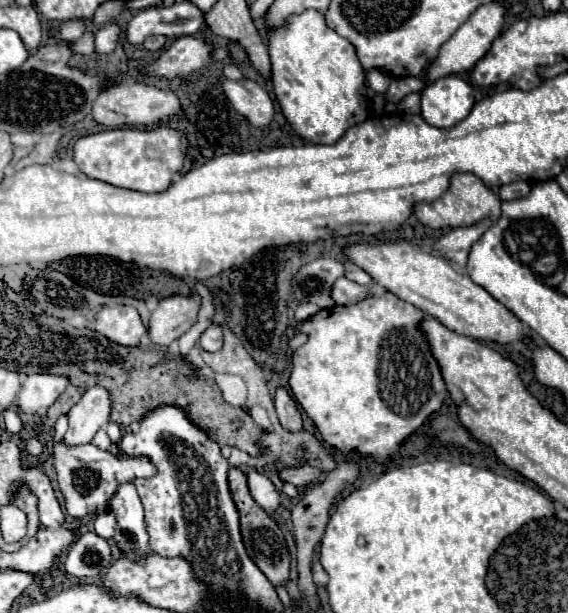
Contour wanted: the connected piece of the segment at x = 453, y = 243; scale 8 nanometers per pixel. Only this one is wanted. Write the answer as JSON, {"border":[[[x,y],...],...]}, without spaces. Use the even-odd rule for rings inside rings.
{"border":[[[481,219],[475,225],[469,227],[457,227],[451,229],[449,233],[445,233],[439,241],[437,241],[437,249],[443,251],[443,255],[453,261],[455,269],[465,269],[467,265],[467,255],[473,247],[473,243],[479,241],[479,237],[493,225],[491,219]]]}

